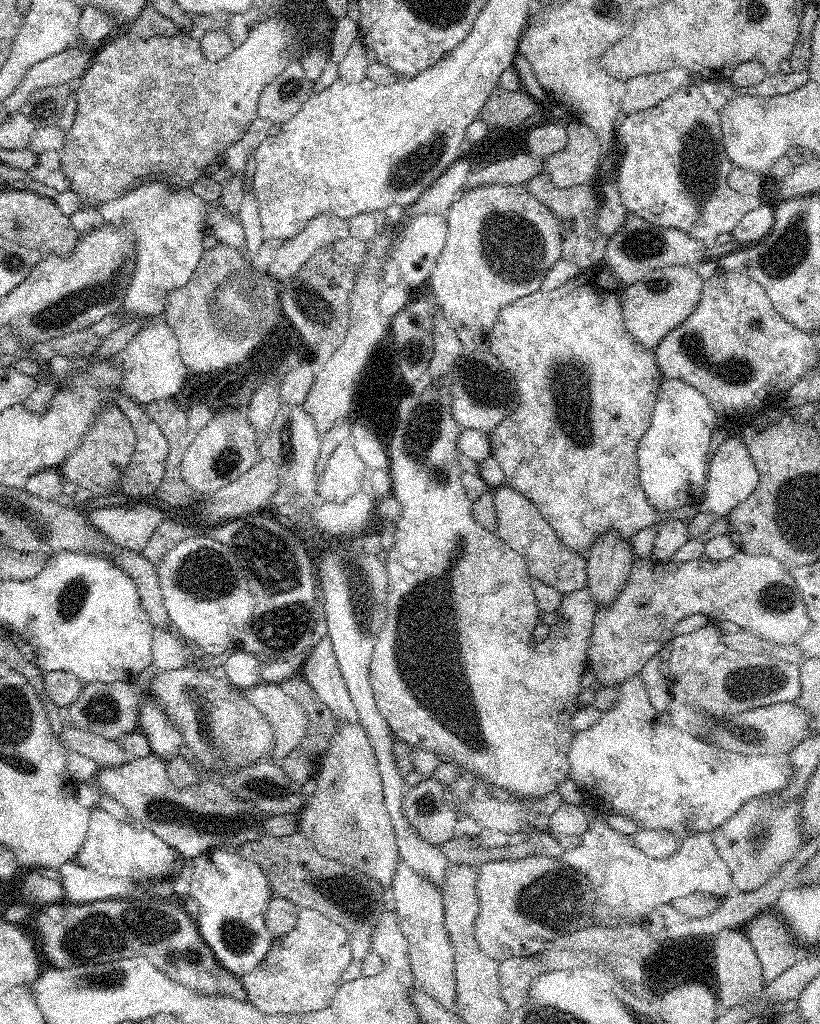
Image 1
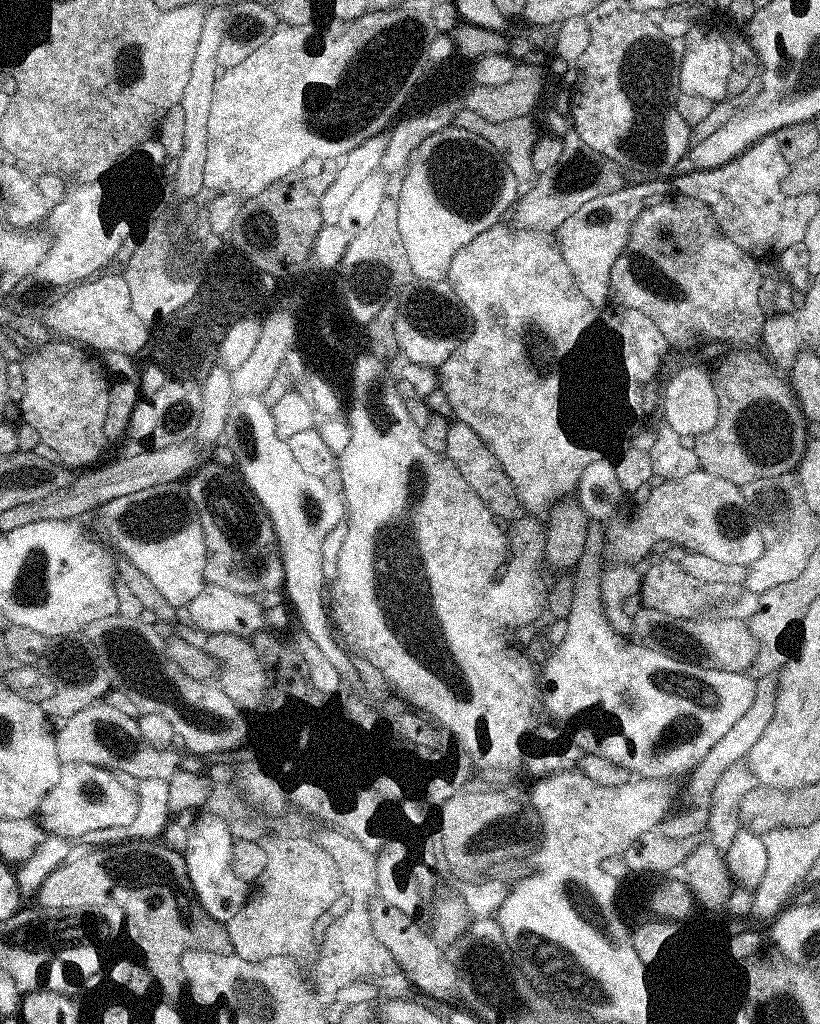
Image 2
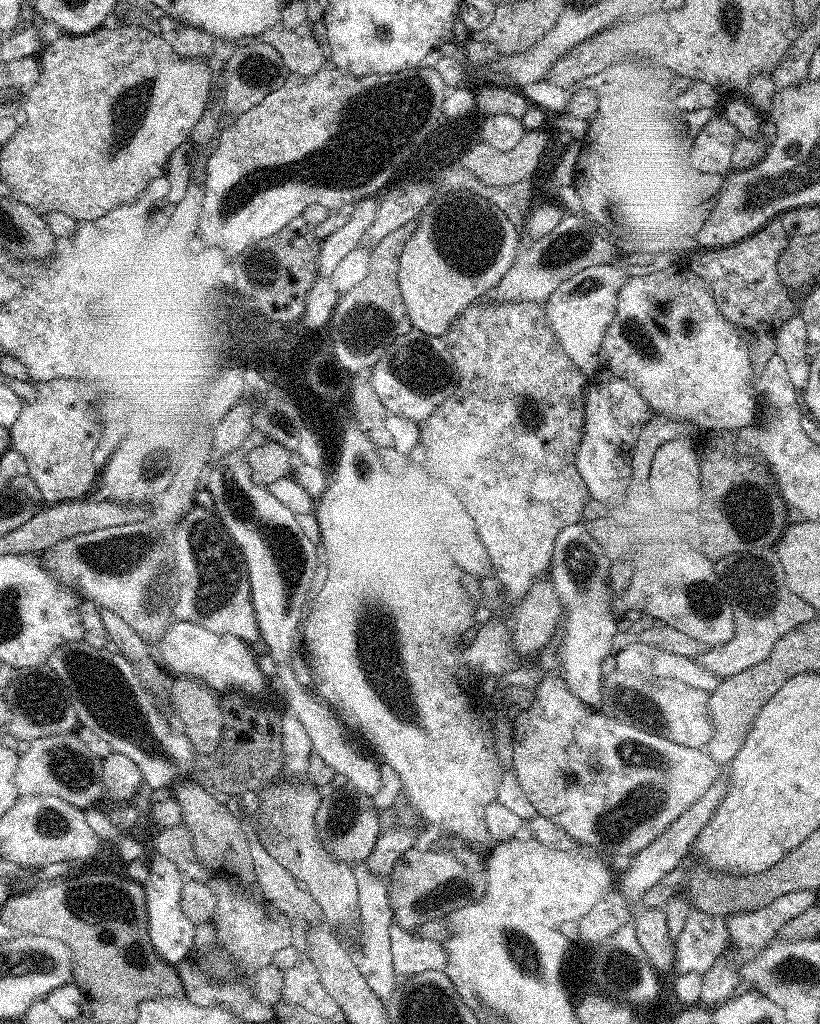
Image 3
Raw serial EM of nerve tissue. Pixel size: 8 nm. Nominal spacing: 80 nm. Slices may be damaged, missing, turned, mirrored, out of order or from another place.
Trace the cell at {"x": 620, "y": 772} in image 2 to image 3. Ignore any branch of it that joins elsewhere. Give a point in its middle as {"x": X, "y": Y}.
{"x": 551, "y": 834}

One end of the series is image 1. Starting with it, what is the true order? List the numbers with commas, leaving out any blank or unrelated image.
1, 2, 3

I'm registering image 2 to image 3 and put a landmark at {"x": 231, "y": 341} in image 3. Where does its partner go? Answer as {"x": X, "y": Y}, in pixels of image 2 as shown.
{"x": 235, "y": 299}

